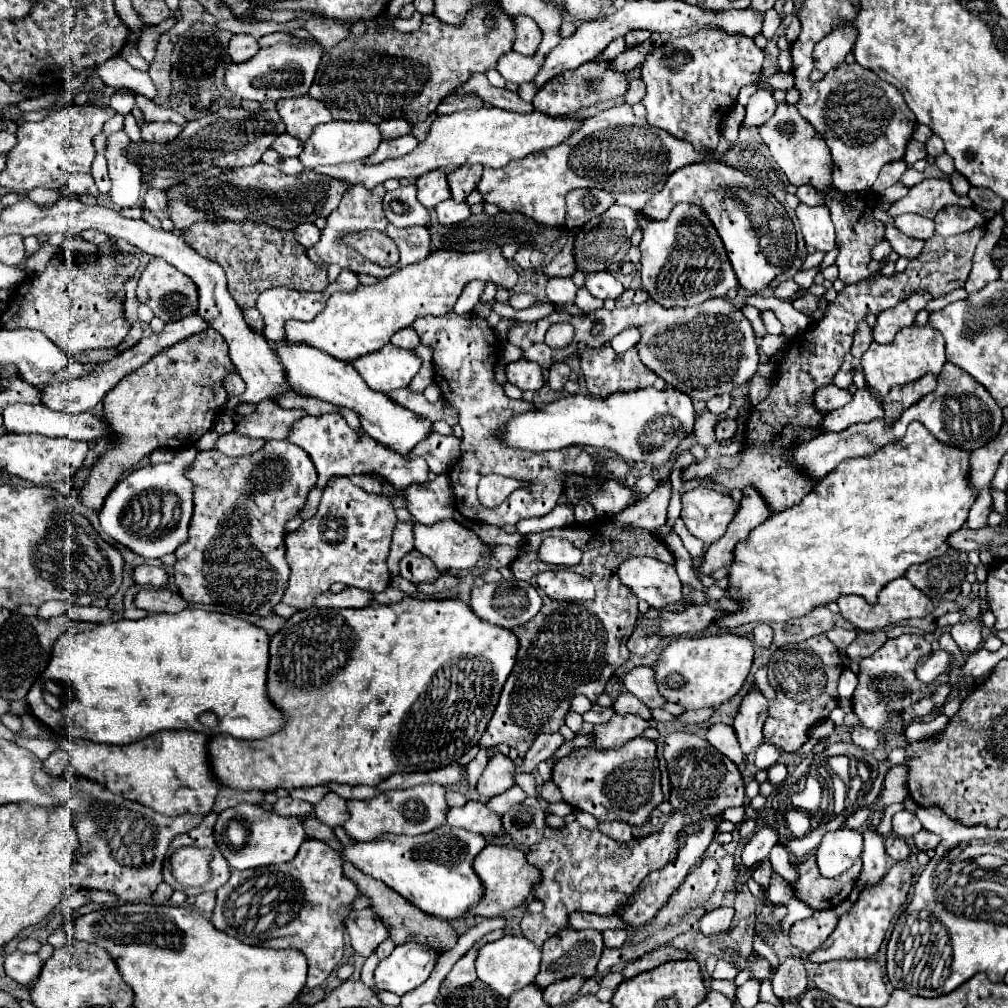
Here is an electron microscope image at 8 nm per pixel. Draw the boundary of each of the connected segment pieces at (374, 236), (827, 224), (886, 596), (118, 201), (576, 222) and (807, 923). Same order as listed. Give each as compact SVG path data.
M376 229L352 231L352 233L346 233L342 241L350 241L350 247L380 267L394 267L398 263L398 247L382 231L376 231Z
M800 203L796 207L796 217L800 221L800 229L806 241L806 251L808 253L828 253L834 243L834 225L830 221L830 211L826 205L820 207L808 207L804 203Z
M899 577L890 581L890 583L880 591L876 605L866 605L866 601L855 594L841 596L837 600L837 604L842 617L844 617L848 623L852 623L852 625L854 625L858 631L862 631L862 633L880 631L880 629L884 629L884 627L888 627L888 625L894 625L894 623L898 623L898 621L904 621L904 619L926 617L926 615L932 613L932 609L934 609L932 601L930 601L922 591L918 591L905 577Z
M124 131L108 135L108 147L106 147L106 159L108 159L108 171L110 171L110 201L114 205L136 205L140 199L142 189L142 171L136 163L130 163L122 155L122 147L128 145L130 139Z
M572 189L566 195L566 227L576 229L614 205L614 197L600 189Z
M814 911L812 917L796 921L790 927L790 941L796 949L800 949L802 953L812 953L814 949L818 949L818 945L822 945L828 935L836 929L838 917L834 915L834 911Z

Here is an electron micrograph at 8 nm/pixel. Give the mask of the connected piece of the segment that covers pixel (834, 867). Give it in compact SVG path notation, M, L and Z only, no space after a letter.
M840 827L822 837L816 849L816 863L822 877L838 877L862 853L862 835Z

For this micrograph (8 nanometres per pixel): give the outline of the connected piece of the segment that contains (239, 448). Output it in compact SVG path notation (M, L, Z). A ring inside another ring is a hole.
M228 433L228 435L222 435L218 439L218 449L228 457L242 457L242 455L256 453L256 449L262 447L264 443L266 441L258 441L258 439L250 439L250 437L238 437L236 433Z

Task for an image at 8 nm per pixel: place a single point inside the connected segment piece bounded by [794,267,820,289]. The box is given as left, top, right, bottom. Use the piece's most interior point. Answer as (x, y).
(805, 278)

